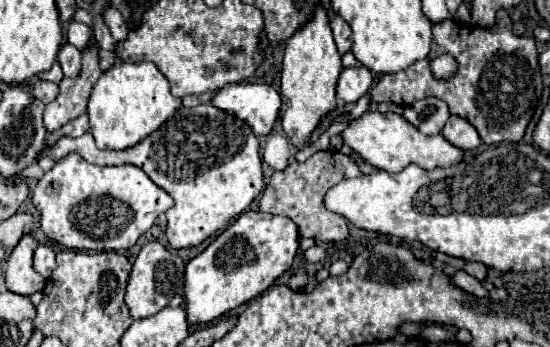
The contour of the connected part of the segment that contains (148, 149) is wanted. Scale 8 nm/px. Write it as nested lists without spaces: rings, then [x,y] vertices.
[[[213,104],[181,108],[151,136],[127,150],[99,150],[91,132],[85,132],[79,138],[61,136],[55,144],[45,144],[41,156],[61,160],[71,152],[77,152],[97,166],[133,164],[171,194],[175,204],[165,212],[169,220],[167,240],[177,250],[197,246],[209,236],[225,230],[235,216],[249,208],[265,186],[257,136],[243,120]]]

